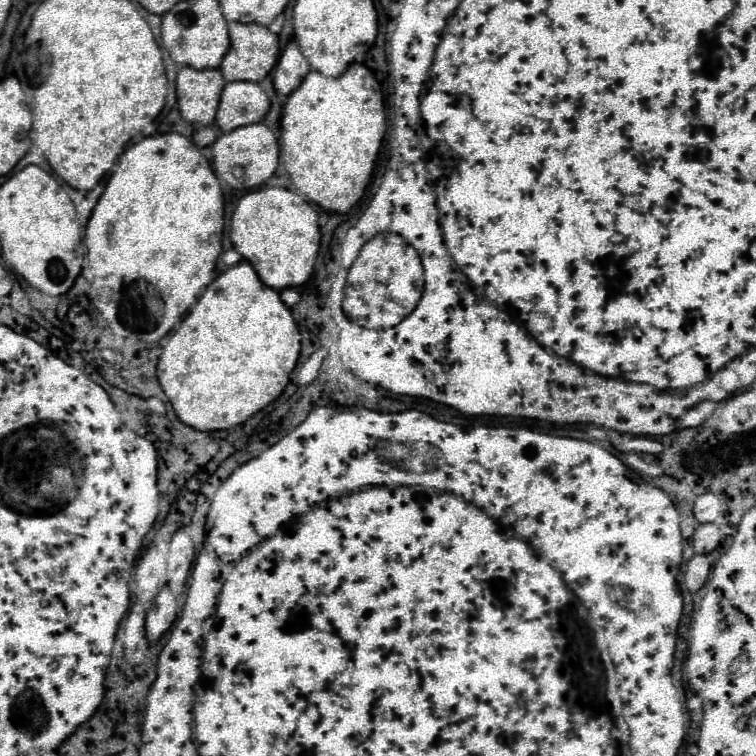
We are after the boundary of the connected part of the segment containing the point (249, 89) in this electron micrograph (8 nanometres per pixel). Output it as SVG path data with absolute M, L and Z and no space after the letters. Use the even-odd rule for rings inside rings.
M230 81L224 85L218 105L218 125L224 131L262 121L270 99L256 81Z

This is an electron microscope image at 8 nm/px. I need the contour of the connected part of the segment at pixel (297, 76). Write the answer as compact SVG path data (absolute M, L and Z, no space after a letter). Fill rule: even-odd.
M292 39L282 49L278 63L274 67L274 85L280 93L288 95L290 91L294 91L300 85L302 77L308 71L310 71L310 63L306 61L302 51L298 49L298 43Z

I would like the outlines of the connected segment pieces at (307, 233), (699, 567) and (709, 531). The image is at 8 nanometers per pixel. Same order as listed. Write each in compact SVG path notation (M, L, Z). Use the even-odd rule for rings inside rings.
M286 187L250 189L238 199L232 213L230 237L240 255L252 263L266 285L272 289L302 285L314 271L320 247L318 209Z
M694 555L688 561L688 569L686 569L686 577L684 577L684 585L690 591L696 591L704 585L704 581L710 575L710 563L706 559L706 555Z
M702 523L696 529L694 537L692 537L696 553L710 553L710 551L714 551L718 547L720 539L722 539L722 533L720 533L718 525L714 525L714 523Z

